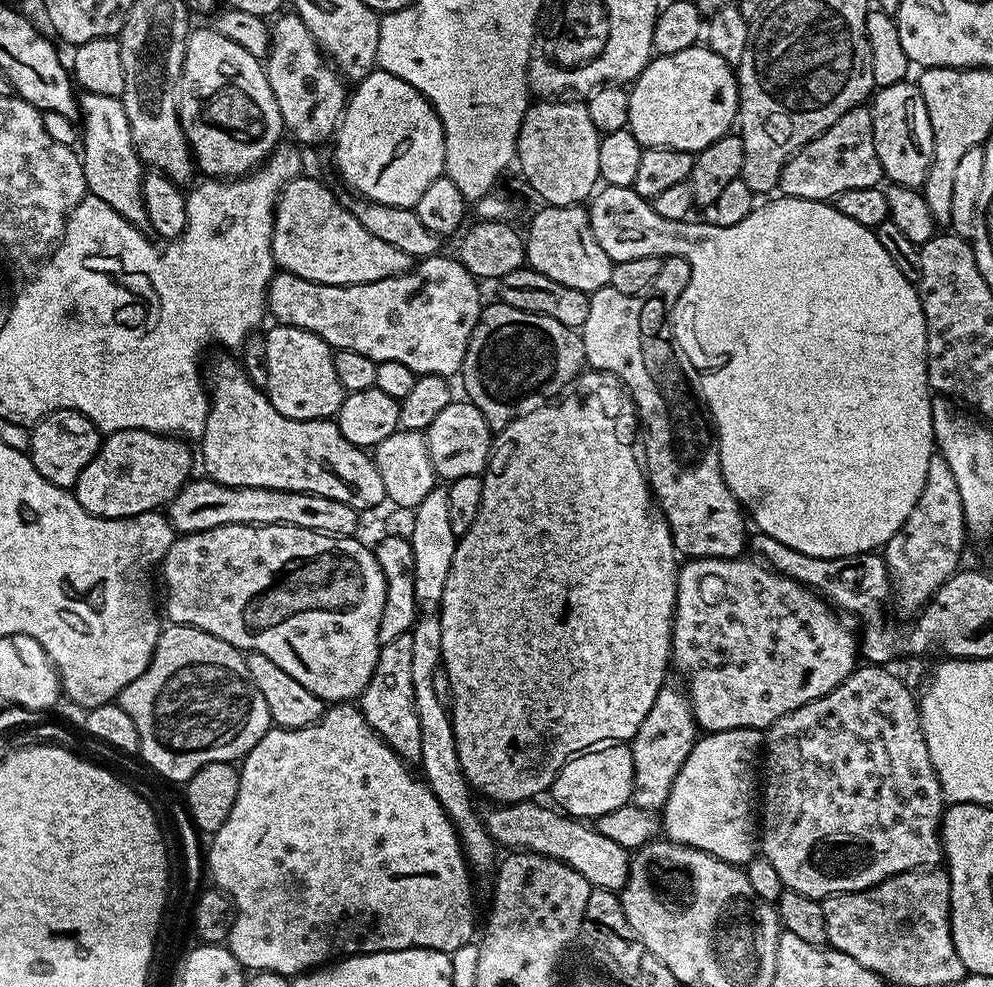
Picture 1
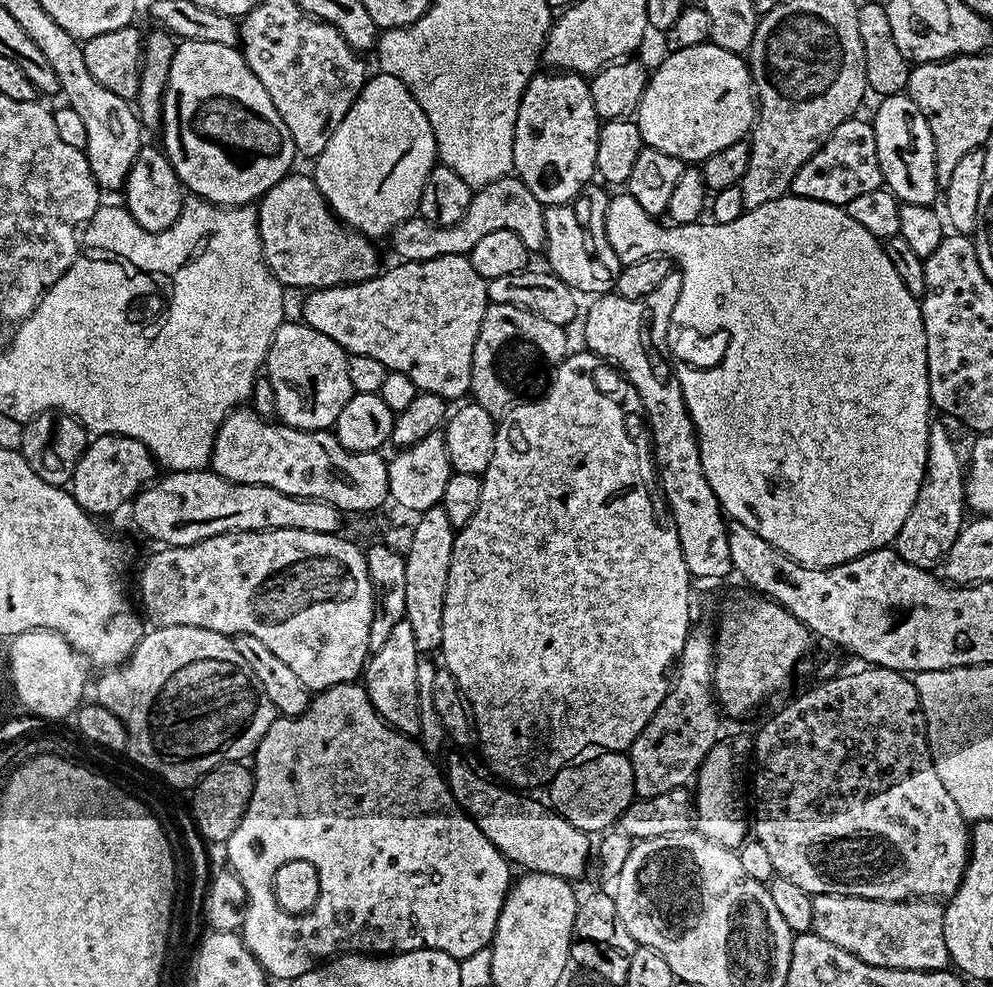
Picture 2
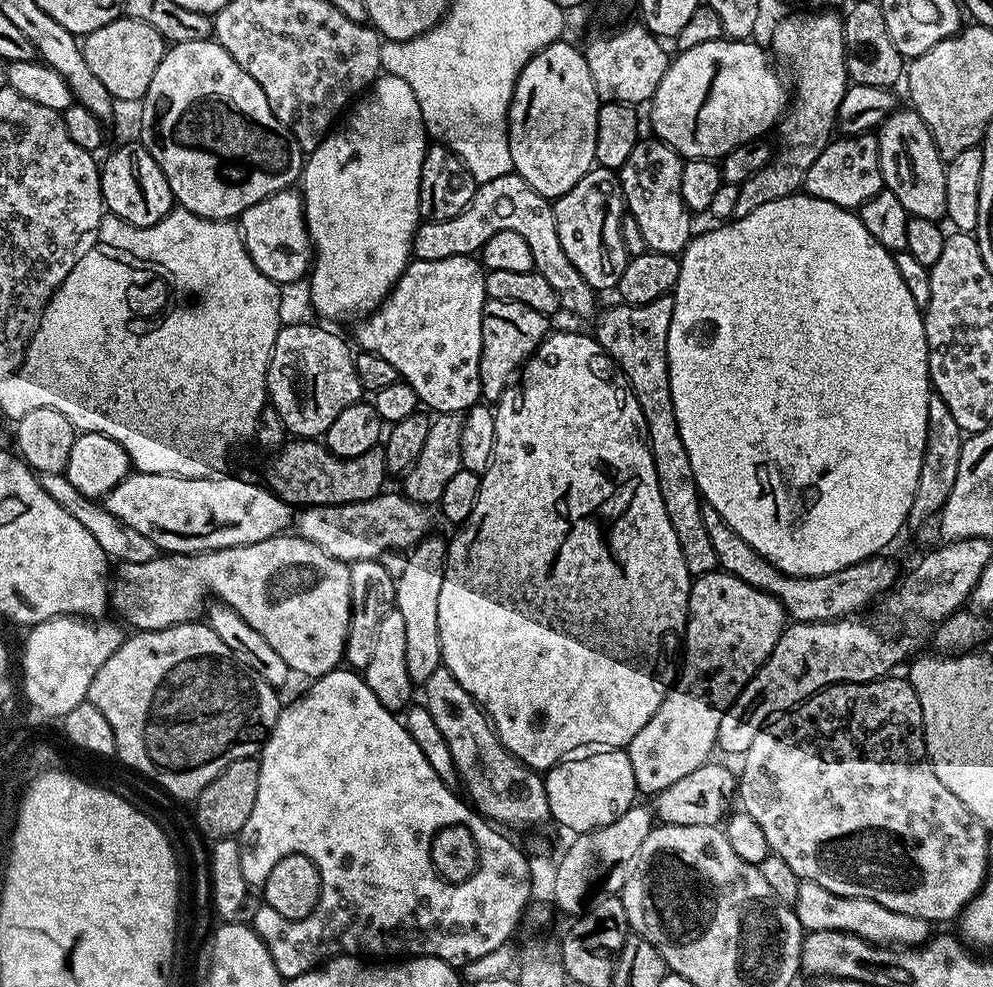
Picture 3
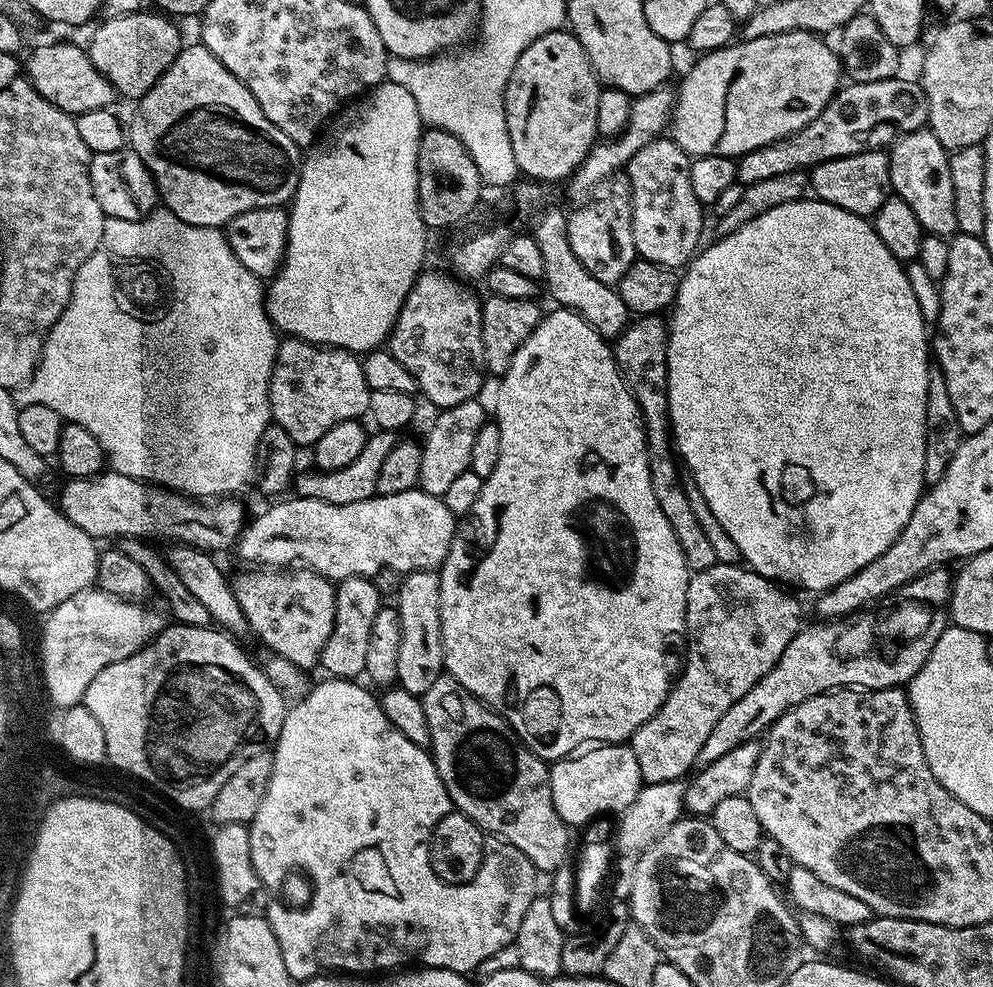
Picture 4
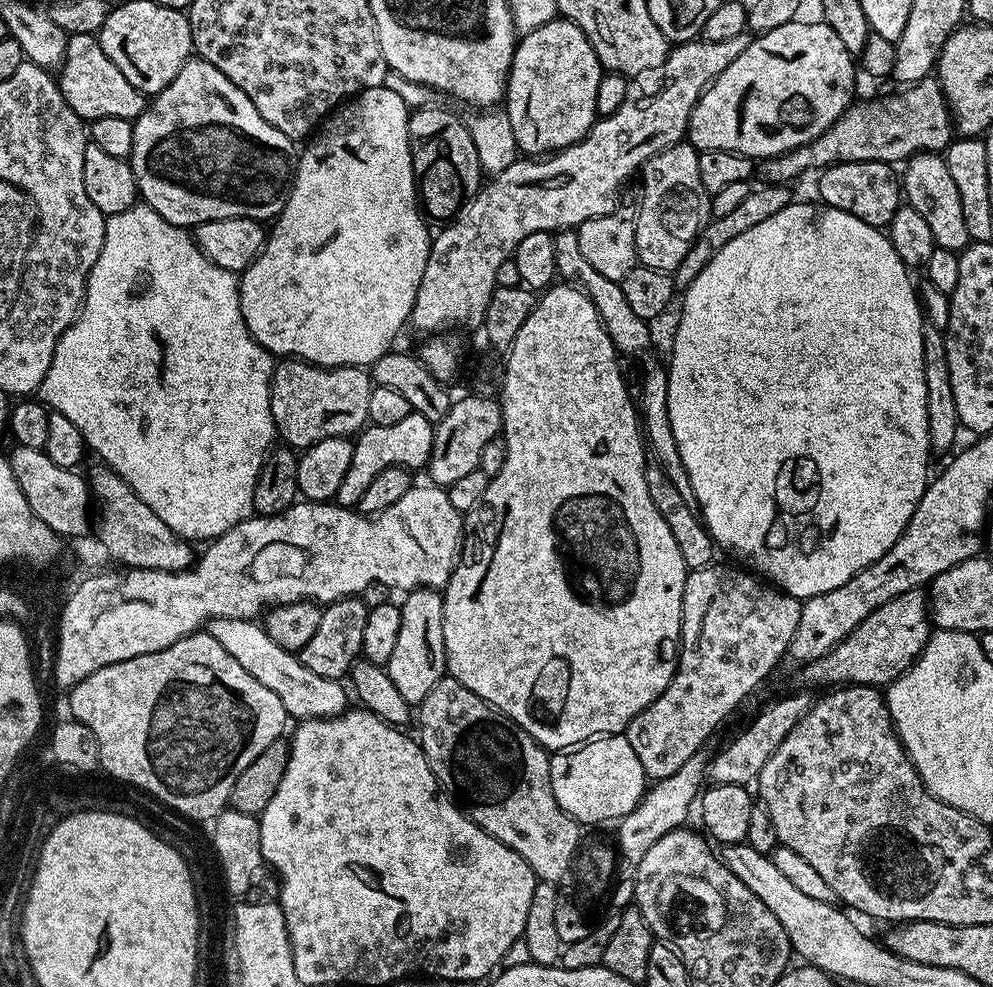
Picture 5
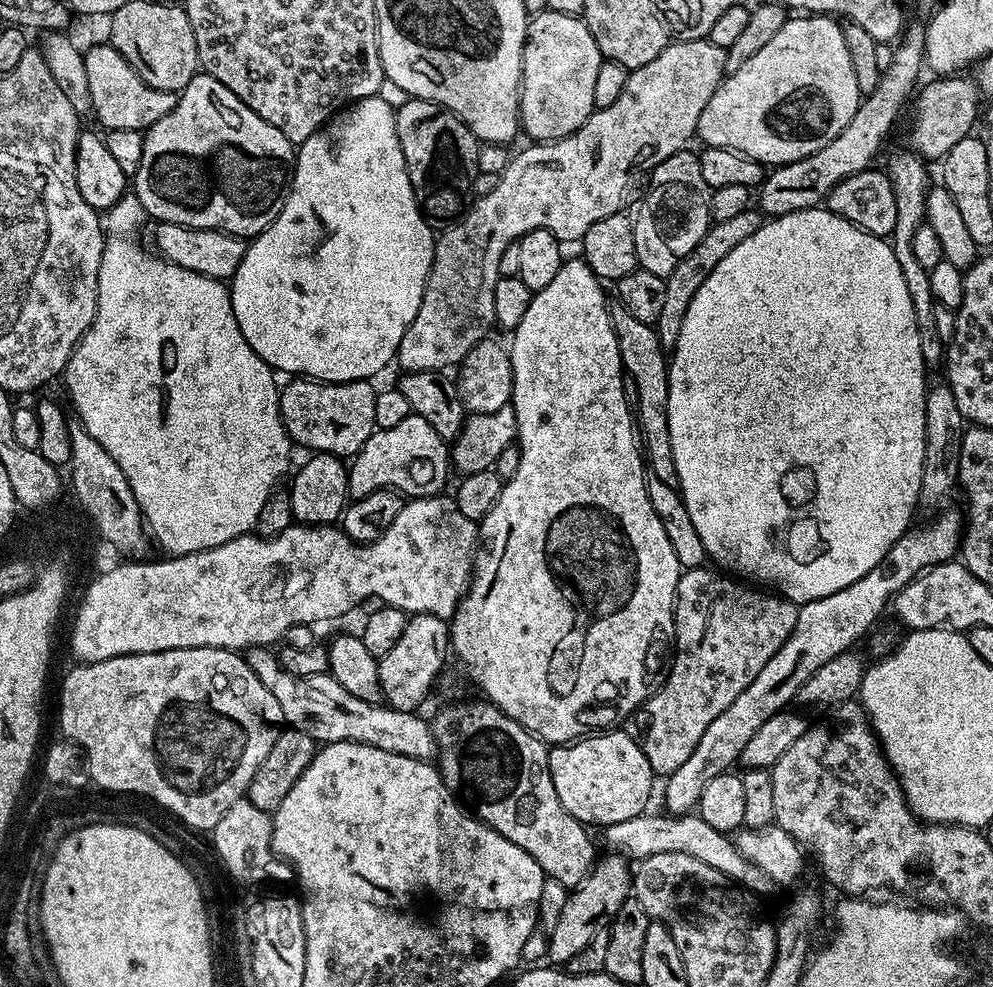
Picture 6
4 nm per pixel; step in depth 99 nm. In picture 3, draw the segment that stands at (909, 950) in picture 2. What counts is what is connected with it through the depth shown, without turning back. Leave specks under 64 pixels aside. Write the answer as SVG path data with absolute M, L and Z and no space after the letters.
M803 881L798 886L798 898L794 905L798 922L805 933L814 930L838 930L849 932L872 944L881 946L919 946L929 939L929 921L914 918L910 914L898 914L886 906L873 900L857 896L843 896L826 890L826 886L818 886L818 882Z

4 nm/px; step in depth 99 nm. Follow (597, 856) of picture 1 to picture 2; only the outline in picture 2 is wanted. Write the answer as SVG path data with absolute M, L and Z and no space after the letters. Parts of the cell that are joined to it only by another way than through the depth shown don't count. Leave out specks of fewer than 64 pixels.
M460 756L450 757L442 764L442 771L460 811L472 819L474 826L478 826L478 830L482 830L513 865L521 864L521 869L529 872L554 874L569 882L576 882L587 870L588 859L594 856L593 837L578 830L578 826L570 826L570 822L545 801L544 805L540 800L531 800L528 797L531 795L509 790L487 775L479 776Z

